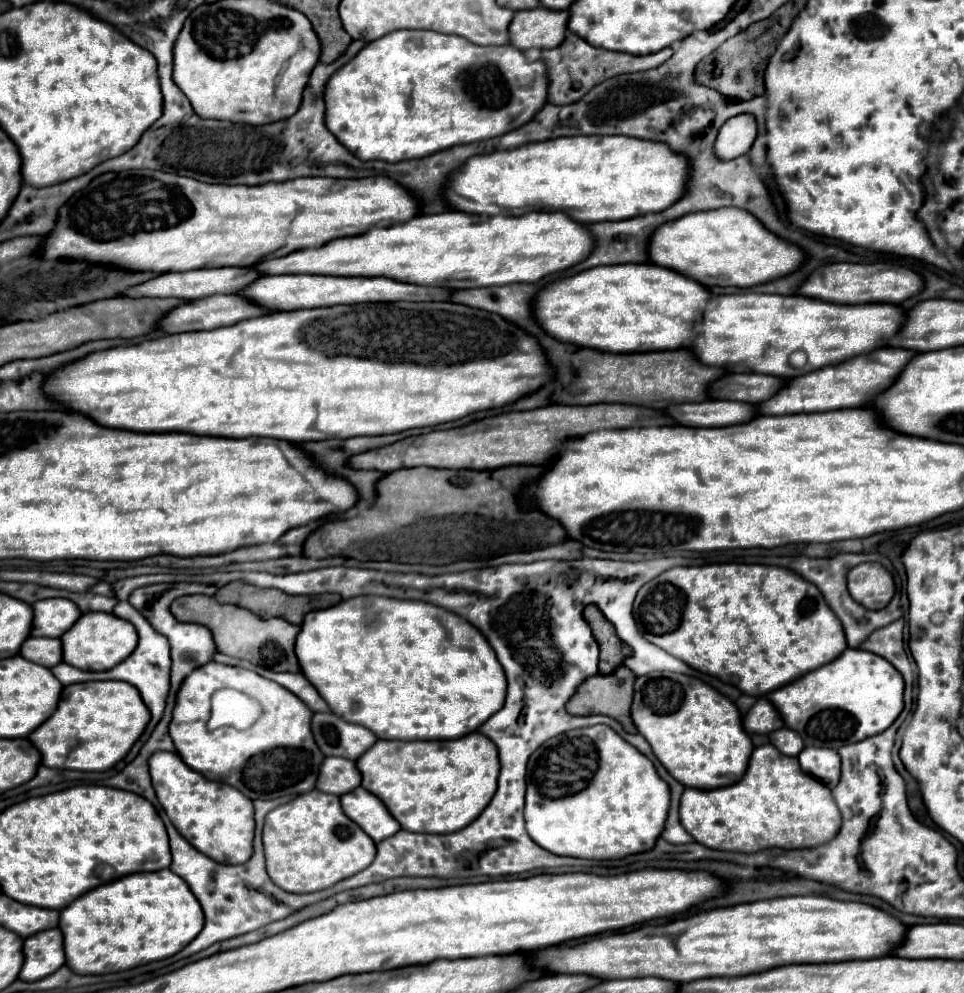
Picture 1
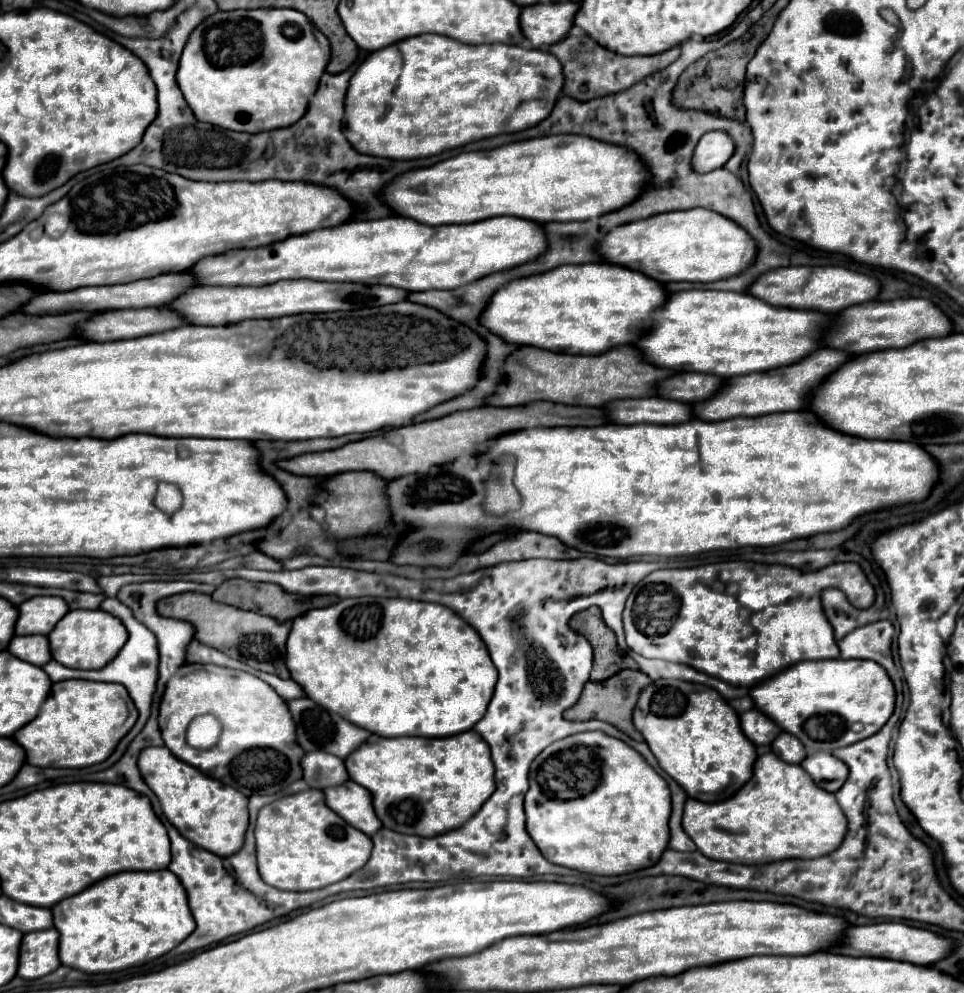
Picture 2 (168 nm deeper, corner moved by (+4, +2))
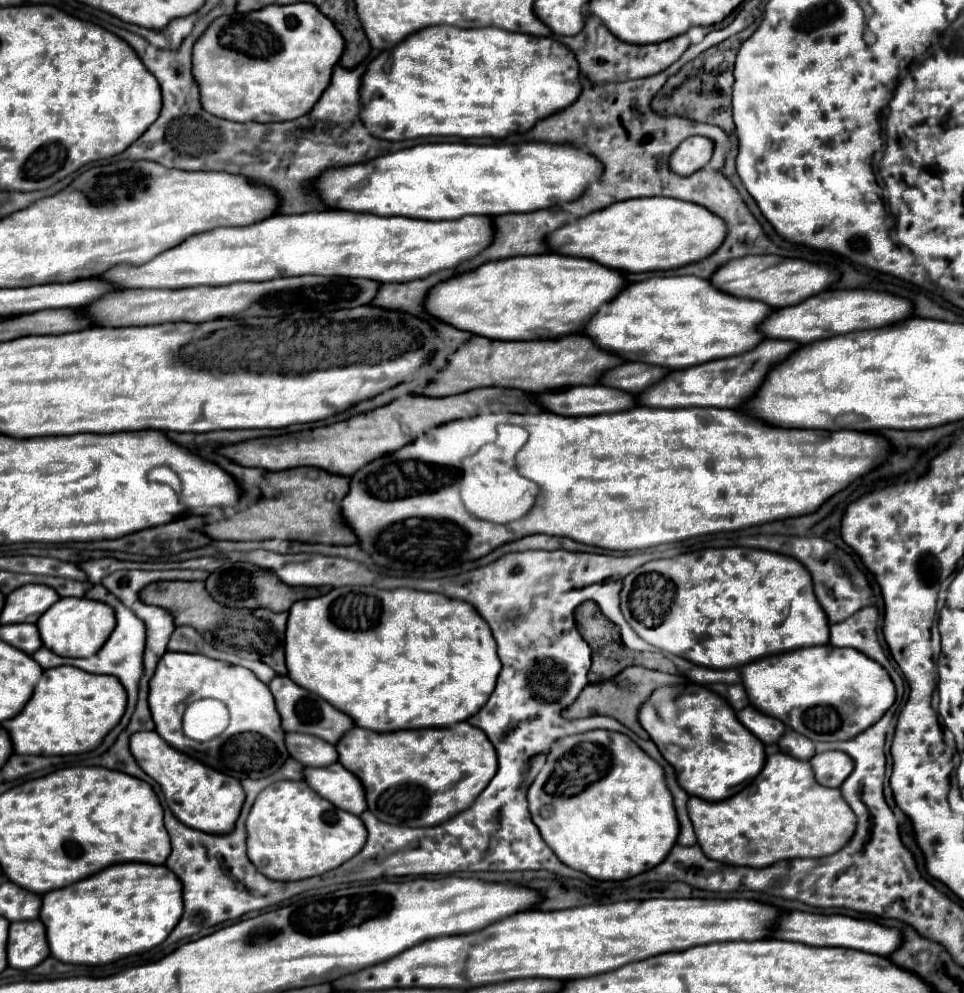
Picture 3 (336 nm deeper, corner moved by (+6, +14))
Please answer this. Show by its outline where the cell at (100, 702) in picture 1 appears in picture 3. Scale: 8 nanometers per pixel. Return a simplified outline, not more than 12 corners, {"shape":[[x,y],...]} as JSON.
{"shape":[[49,668],[17,718],[15,752],[95,750],[125,714],[117,678]]}

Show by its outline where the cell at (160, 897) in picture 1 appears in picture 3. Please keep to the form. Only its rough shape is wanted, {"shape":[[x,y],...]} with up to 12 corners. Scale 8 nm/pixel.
{"shape":[[121,862],[43,896],[53,958],[101,966],[184,911],[167,868]]}

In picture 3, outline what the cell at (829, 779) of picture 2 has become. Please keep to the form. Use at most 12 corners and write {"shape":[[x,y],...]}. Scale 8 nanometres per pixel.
{"shape":[[835,750],[809,762],[817,782],[839,788],[853,770],[853,760]]}

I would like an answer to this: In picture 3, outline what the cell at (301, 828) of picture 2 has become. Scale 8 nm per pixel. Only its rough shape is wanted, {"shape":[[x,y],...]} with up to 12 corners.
{"shape":[[301,782],[247,818],[271,880],[321,876],[361,852],[365,824]]}

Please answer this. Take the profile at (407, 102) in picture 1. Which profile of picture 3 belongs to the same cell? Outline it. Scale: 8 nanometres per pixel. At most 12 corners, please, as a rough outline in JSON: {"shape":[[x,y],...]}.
{"shape":[[431,26],[367,64],[387,142],[505,138],[577,98],[553,38]]}

